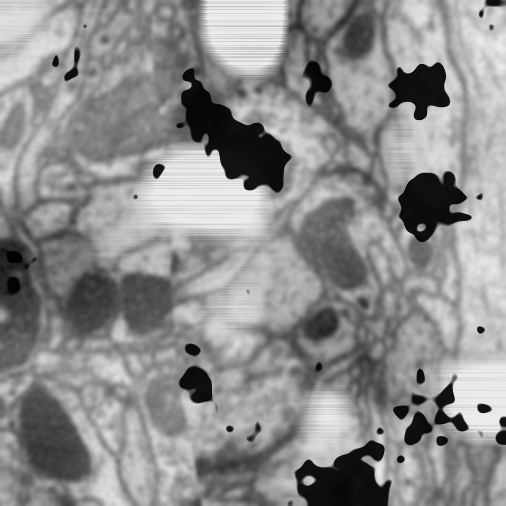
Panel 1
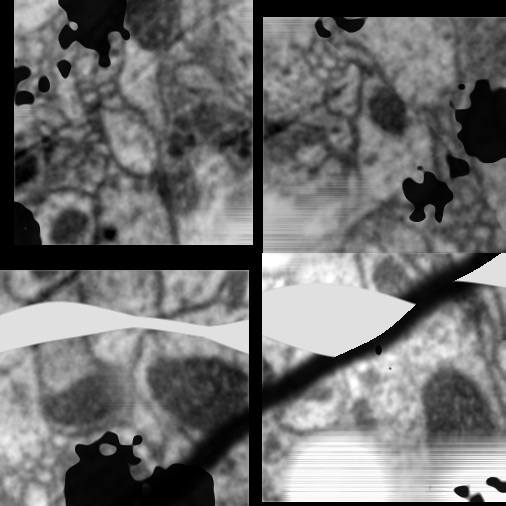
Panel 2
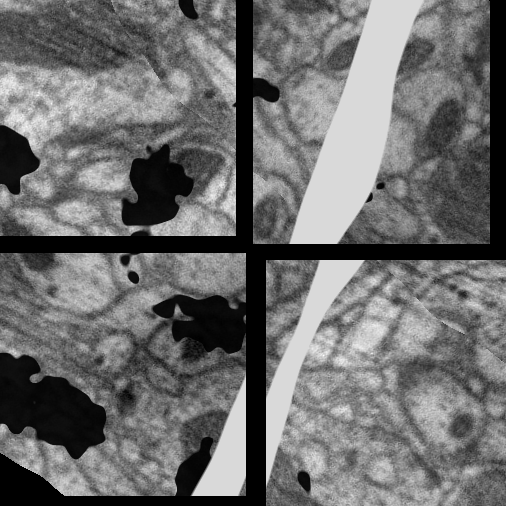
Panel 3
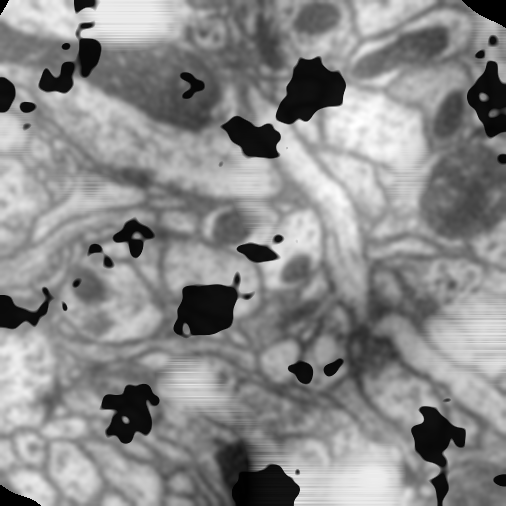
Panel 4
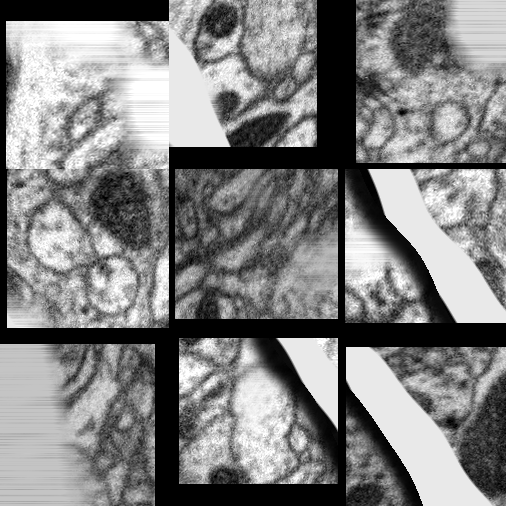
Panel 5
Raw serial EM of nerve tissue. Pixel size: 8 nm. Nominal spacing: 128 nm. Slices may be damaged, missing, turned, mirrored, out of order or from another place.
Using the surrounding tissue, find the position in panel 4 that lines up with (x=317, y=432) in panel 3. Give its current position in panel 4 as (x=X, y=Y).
(x=308, y=441)

